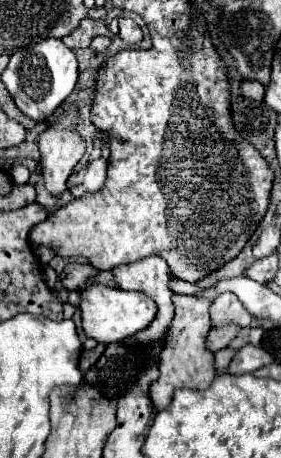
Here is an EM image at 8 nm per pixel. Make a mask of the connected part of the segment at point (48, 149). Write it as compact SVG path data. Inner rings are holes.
M75 103L39 135L41 167L45 187L51 195L61 195L67 189L67 179L85 153L85 141L77 131L77 119L79 107Z

